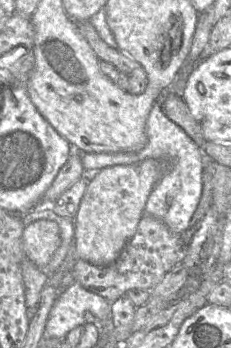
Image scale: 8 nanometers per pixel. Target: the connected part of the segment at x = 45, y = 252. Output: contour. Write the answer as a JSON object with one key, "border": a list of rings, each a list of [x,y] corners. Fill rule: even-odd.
{"border":[[[37,220],[25,227],[23,249],[26,258],[43,269],[51,261],[61,244],[58,224],[51,220]]]}

